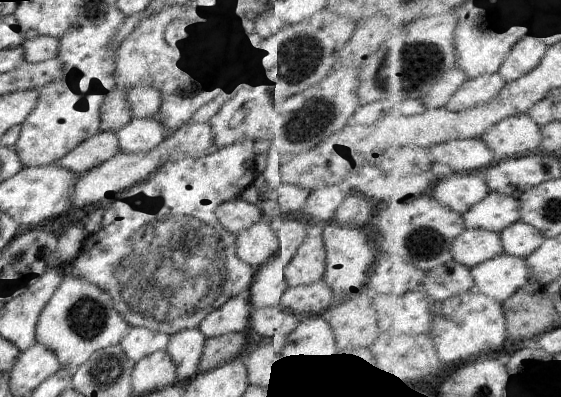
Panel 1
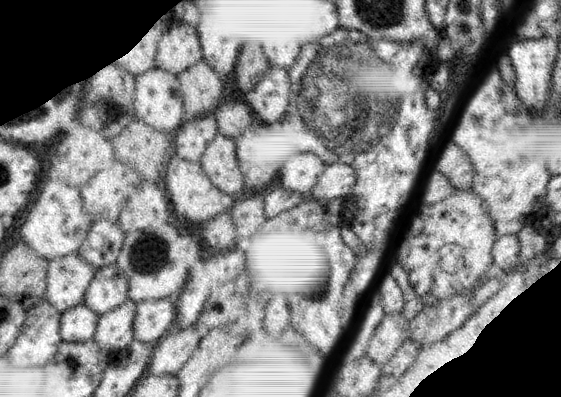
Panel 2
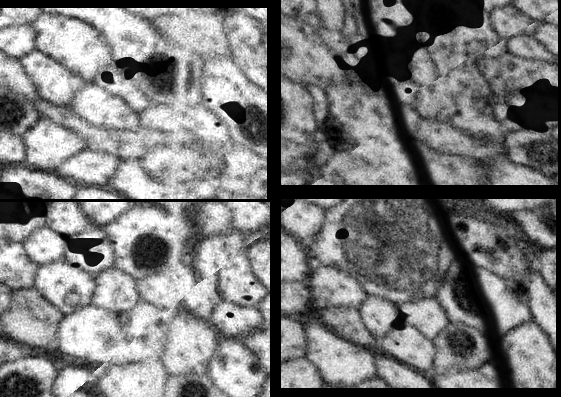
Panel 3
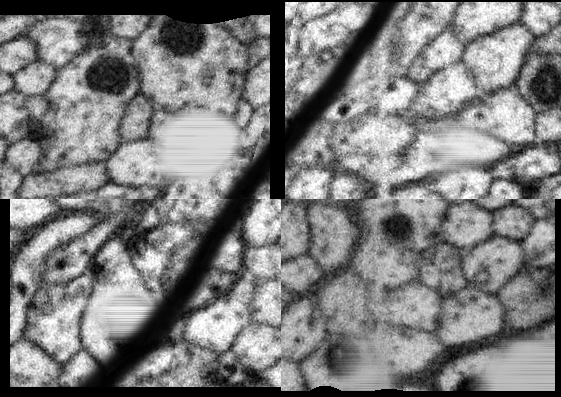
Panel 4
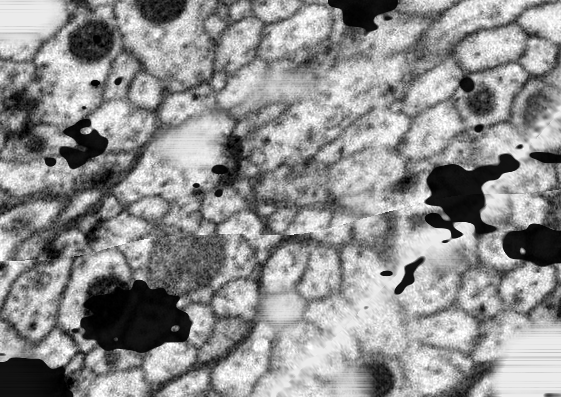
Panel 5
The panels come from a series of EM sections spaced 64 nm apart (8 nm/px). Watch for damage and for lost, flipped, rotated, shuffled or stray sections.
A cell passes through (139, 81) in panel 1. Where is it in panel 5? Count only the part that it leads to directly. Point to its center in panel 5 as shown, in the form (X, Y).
(169, 20)

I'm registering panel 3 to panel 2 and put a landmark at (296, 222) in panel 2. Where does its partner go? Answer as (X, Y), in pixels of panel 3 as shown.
(291, 158)

